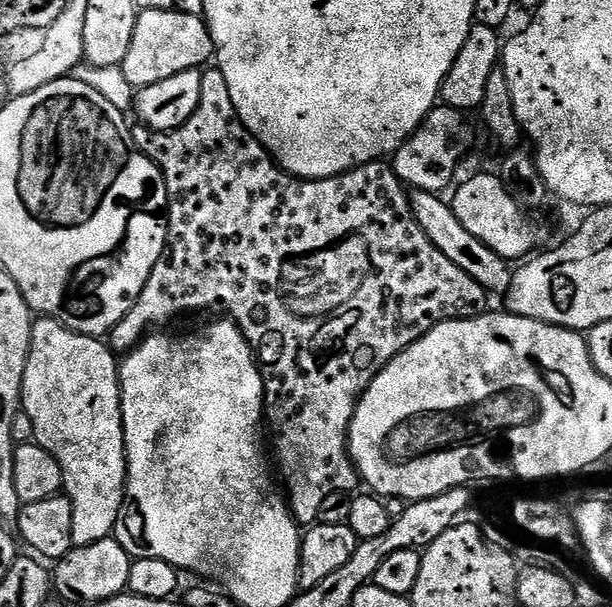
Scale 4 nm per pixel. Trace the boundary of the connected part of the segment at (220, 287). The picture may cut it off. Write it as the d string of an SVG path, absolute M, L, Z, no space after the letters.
M209 68L202 73L201 76L201 99L195 108L195 112L182 126L174 130L152 130L149 126L144 124L137 124L132 127L131 133L133 142L136 144L137 149L144 152L150 160L161 169L167 184L167 192L169 193L169 209L167 217L169 220L169 235L165 241L165 251L163 256L159 256L159 260L155 264L155 268L151 272L151 276L147 280L147 284L143 288L143 292L139 296L139 300L131 308L131 312L127 312L127 316L123 316L123 320L119 320L119 324L115 324L115 328L109 331L107 335L107 342L114 351L128 352L150 333L151 328L157 328L160 322L169 322L172 318L177 318L180 314L197 314L200 310L214 310L214 315L228 316L232 321L236 322L241 327L243 336L249 341L249 345L255 351L255 357L261 368L261 379L265 382L265 409L263 411L264 421L267 423L267 430L273 433L273 450L277 453L277 466L281 469L281 478L285 481L284 493L287 495L287 501L290 511L294 518L302 527L308 528L317 522L319 516L319 508L323 504L323 500L327 500L327 496L338 492L353 492L359 486L359 475L357 467L353 465L353 460L349 456L349 425L353 419L353 414L357 410L357 402L365 395L365 389L375 380L375 376L379 371L386 366L391 359L403 353L411 344L415 344L427 332L431 332L431 328L437 325L438 322L454 322L456 318L477 318L481 314L486 313L490 309L489 301L491 295L489 291L485 290L475 280L471 280L471 276L467 276L467 272L463 272L463 268L459 268L459 264L454 264L452 260L447 260L447 256L443 256L443 252L439 252L439 248L434 242L429 239L427 232L423 232L423 228L419 226L419 220L415 218L415 212L409 203L409 194L404 182L397 179L397 173L393 171L392 165L388 161L378 160L375 162L368 162L362 166L357 166L354 170L348 170L346 174L337 174L334 178L297 178L293 174L287 173L283 167L277 165L276 158L265 149L265 145L260 142L251 131L246 128L241 122L241 117L235 112L235 104L231 104L231 96L227 88L227 80L223 80L223 72L216 68Z

